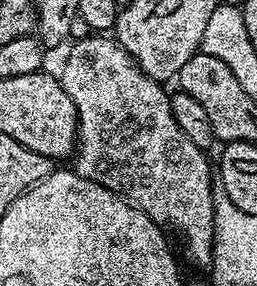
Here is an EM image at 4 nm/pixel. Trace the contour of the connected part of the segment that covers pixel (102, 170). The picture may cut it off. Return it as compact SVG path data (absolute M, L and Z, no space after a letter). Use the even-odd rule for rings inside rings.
M90 33L85 39L75 40L71 44L73 47L69 49L68 56L64 59L64 68L58 71L58 78L62 89L66 89L66 93L70 93L70 101L74 101L74 109L78 113L78 129L76 130L76 150L74 152L74 170L76 174L86 177L90 181L94 181L97 187L105 192L121 195L123 199L130 205L134 205L138 209L142 209L142 213L146 213L146 217L150 217L158 226L165 229L180 231L180 235L184 238L184 251L197 263L198 266L207 268L212 261L212 242L214 241L214 169L208 165L205 148L194 145L194 141L190 141L190 137L186 137L186 133L182 133L182 129L178 129L178 121L174 121L174 113L170 109L170 95L166 90L163 91L161 84L150 78L146 73L142 73L135 61L130 57L130 53L126 53L126 49L122 49L122 45L117 43L115 38L109 37L104 33Z

